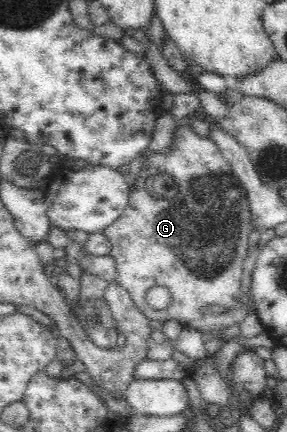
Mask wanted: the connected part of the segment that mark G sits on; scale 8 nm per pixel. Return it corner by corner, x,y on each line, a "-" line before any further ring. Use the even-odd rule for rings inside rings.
179,124
178,131
173,140
174,150
170,153
168,153
167,150
154,153
150,158
143,161
143,165
139,171
139,177
137,178
134,187
132,187
129,192
128,206
110,226
106,227
106,230
103,232
103,234
107,236
108,241
110,241
110,245
112,245
112,252
110,252
109,256
116,261
118,278
116,278
115,282
122,286
122,288
128,290
130,297
132,297
132,301
134,301
134,305
136,305
138,310
149,318
151,323
154,320
164,322
168,319
176,319
182,325
199,330
202,334
225,331
229,335
236,332
240,322
242,322
249,313
249,310
241,304
242,293
240,290
240,283
243,275
242,264
244,263
245,258
248,258
249,235
253,229
247,193
241,185
239,178
234,176
228,161
222,157
220,149
216,147
216,143
214,143
210,137
201,138
192,128
-
152,286
165,286
170,291
172,302
170,302
170,304
163,310
153,310
145,300
147,292
-
213,305
220,306
226,312
211,314
211,312
209,312
209,307

